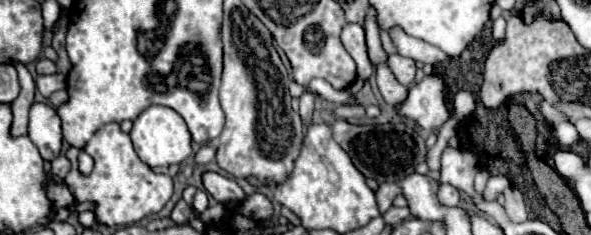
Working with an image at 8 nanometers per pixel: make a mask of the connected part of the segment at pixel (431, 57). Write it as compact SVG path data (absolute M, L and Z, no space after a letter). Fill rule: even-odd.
M391 28L391 30L389 30L389 36L391 36L391 40L393 40L397 52L399 52L401 56L413 58L415 62L435 66L435 64L447 60L447 56L445 56L439 48L435 48L435 46L423 42L423 40L417 40L417 38L407 36L405 32L401 32L401 28Z

